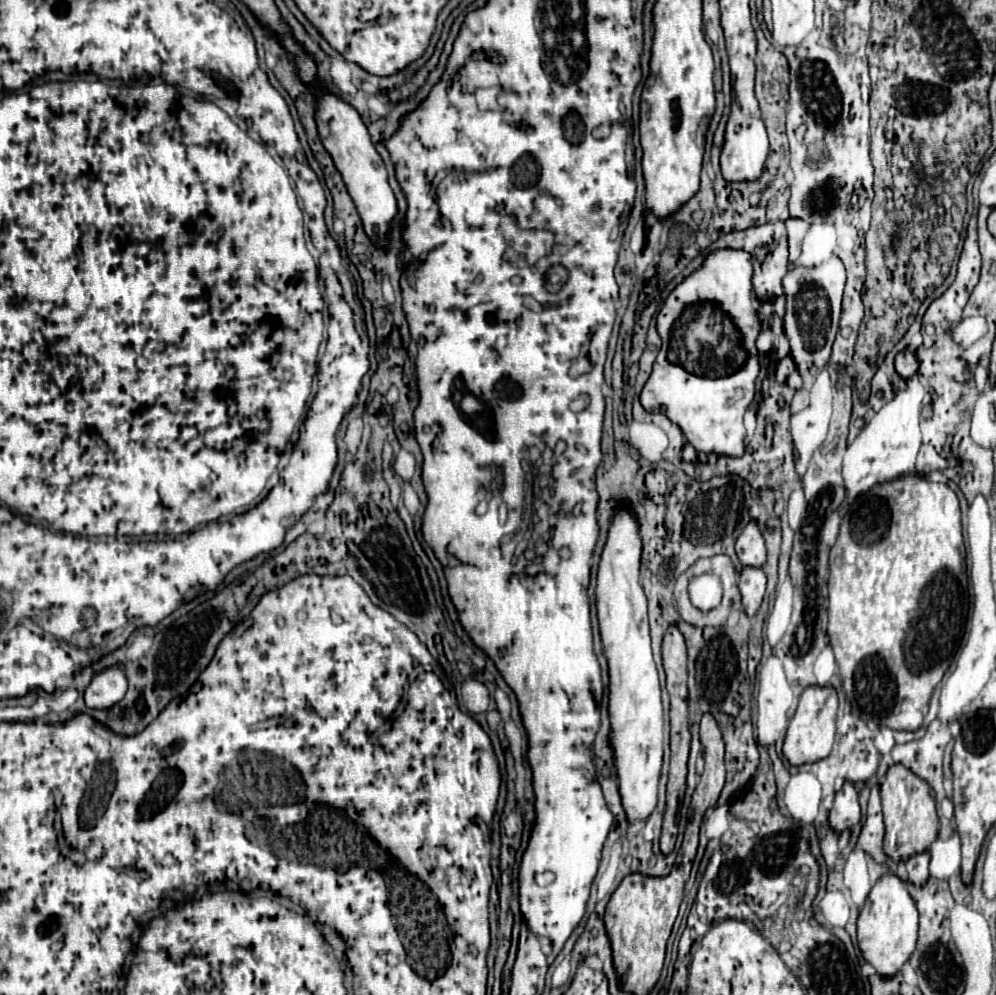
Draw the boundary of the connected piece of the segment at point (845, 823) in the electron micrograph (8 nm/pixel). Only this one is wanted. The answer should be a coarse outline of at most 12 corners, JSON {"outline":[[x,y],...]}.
{"outline":[[852,783],[836,793],[828,821],[836,833],[860,821]]}

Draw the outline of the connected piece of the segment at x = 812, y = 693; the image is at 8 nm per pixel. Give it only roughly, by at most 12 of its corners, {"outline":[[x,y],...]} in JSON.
{"outline":[[808,687],[782,753],[790,765],[830,755],[838,695]]}

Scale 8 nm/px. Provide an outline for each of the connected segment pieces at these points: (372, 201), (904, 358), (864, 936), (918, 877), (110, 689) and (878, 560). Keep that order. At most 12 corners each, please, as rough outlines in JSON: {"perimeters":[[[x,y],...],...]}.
{"perimeters":[[[326,89],[316,127],[366,235],[384,247],[398,213],[364,121]],[[910,351],[896,355],[896,373],[910,379],[918,371],[918,359]],[[886,873],[858,917],[862,957],[890,979],[914,953],[918,911]],[[928,851],[906,861],[908,881],[928,881]],[[120,665],[98,671],[84,691],[90,709],[108,709],[126,693]],[[852,503],[828,637],[854,715],[920,729],[962,643],[960,507]]]}

